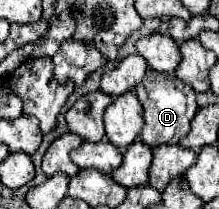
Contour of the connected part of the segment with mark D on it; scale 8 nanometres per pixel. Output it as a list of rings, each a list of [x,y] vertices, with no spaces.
[[[147,69],[143,81],[135,87],[135,93],[137,93],[137,97],[145,109],[143,111],[145,123],[137,135],[139,141],[147,143],[149,147],[157,147],[163,143],[169,143],[169,145],[179,143],[183,137],[189,135],[189,129],[191,129],[189,123],[197,113],[197,103],[195,103],[195,91],[187,83]]]

